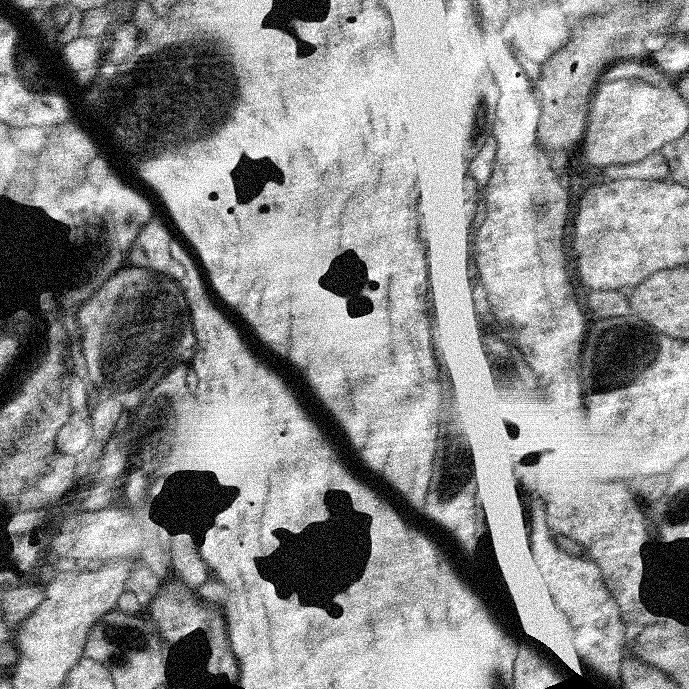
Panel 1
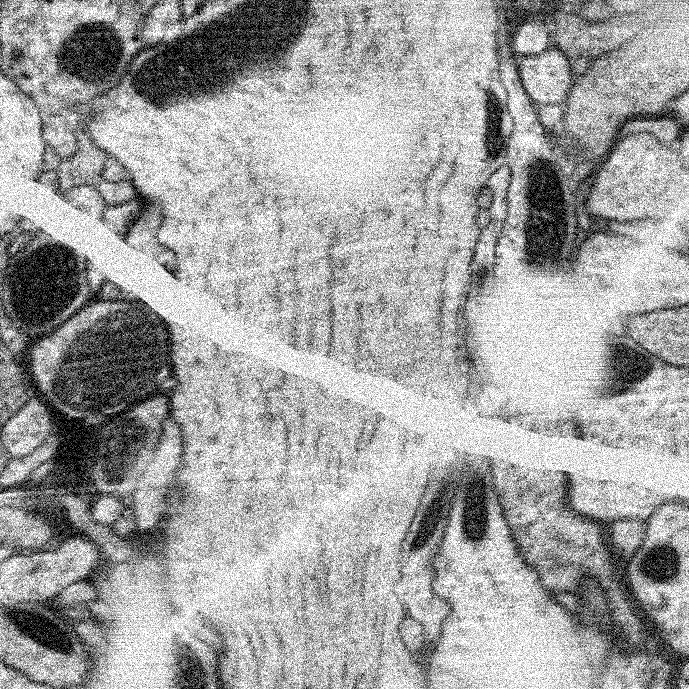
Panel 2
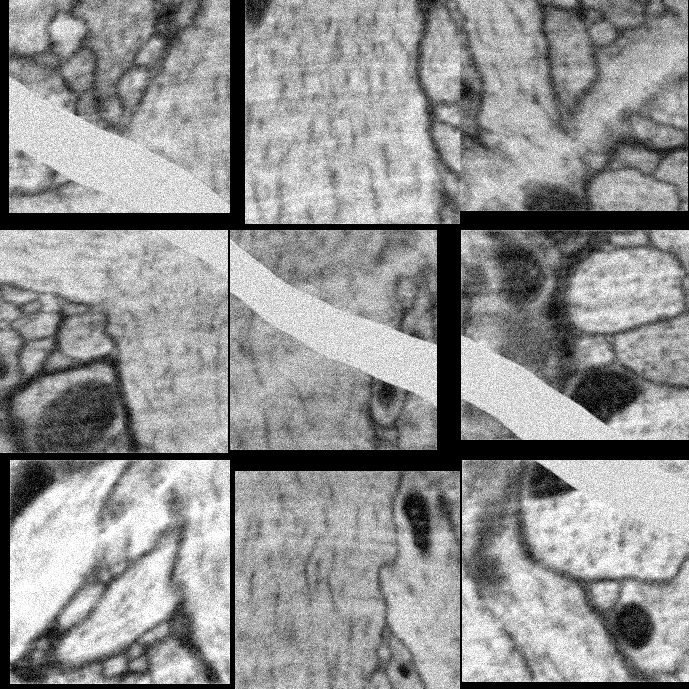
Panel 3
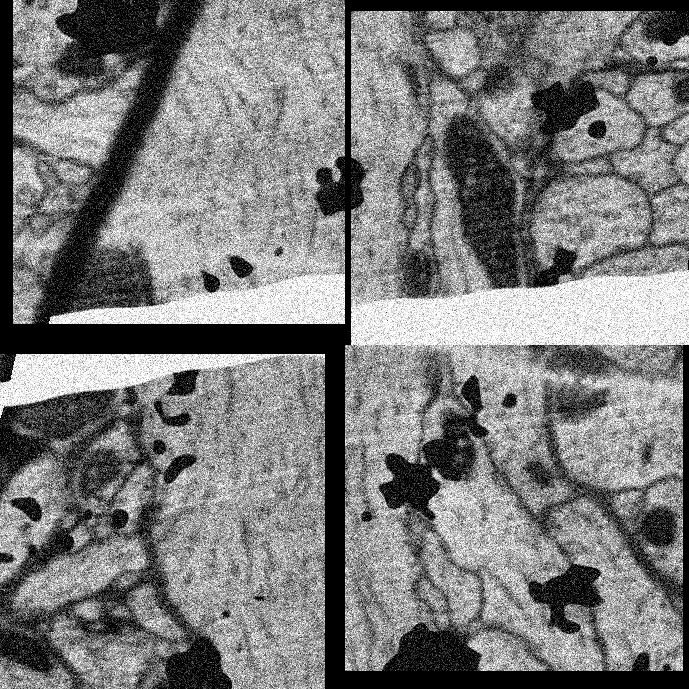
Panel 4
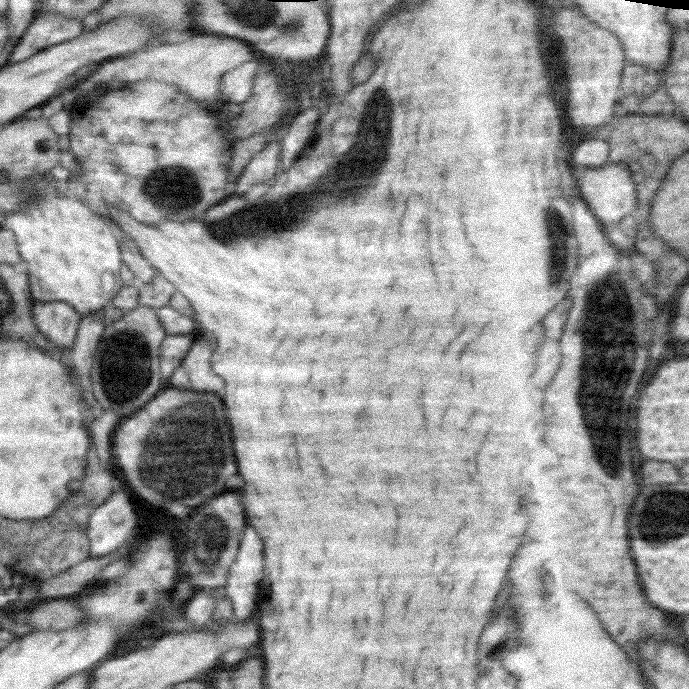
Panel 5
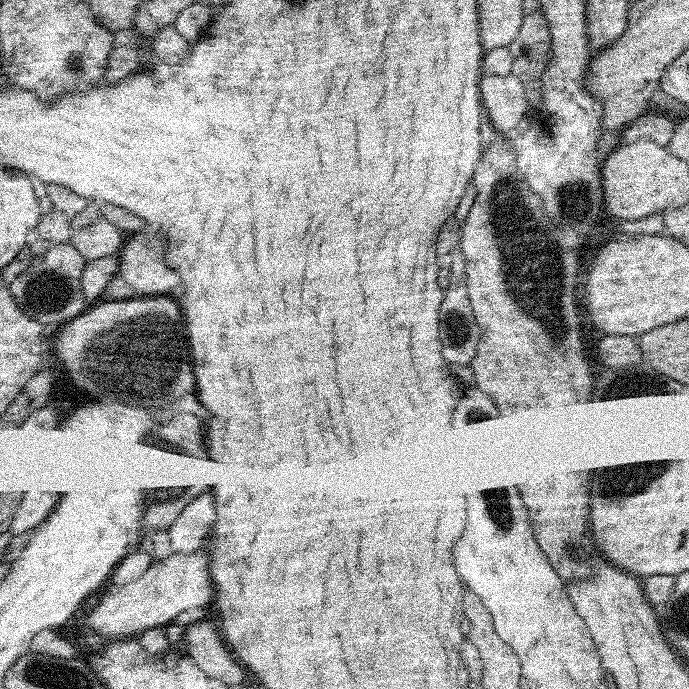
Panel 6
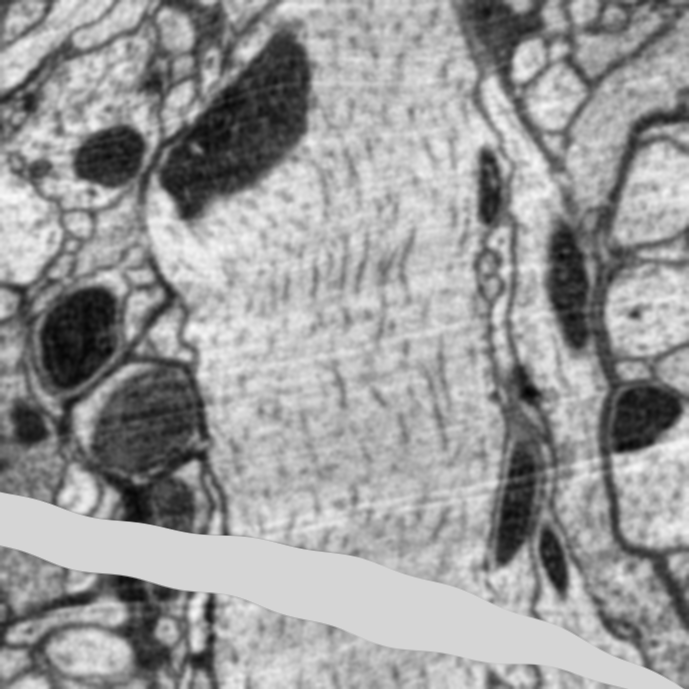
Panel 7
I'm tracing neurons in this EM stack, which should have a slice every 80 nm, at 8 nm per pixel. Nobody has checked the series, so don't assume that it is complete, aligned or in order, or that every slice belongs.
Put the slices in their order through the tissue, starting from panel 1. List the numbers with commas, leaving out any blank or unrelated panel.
1, 7, 2, 5, 4, 6, 3

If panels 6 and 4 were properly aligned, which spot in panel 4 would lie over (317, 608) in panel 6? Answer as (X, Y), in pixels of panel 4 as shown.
(263, 569)

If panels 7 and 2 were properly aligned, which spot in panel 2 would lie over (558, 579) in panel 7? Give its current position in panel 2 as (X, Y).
(476, 552)

